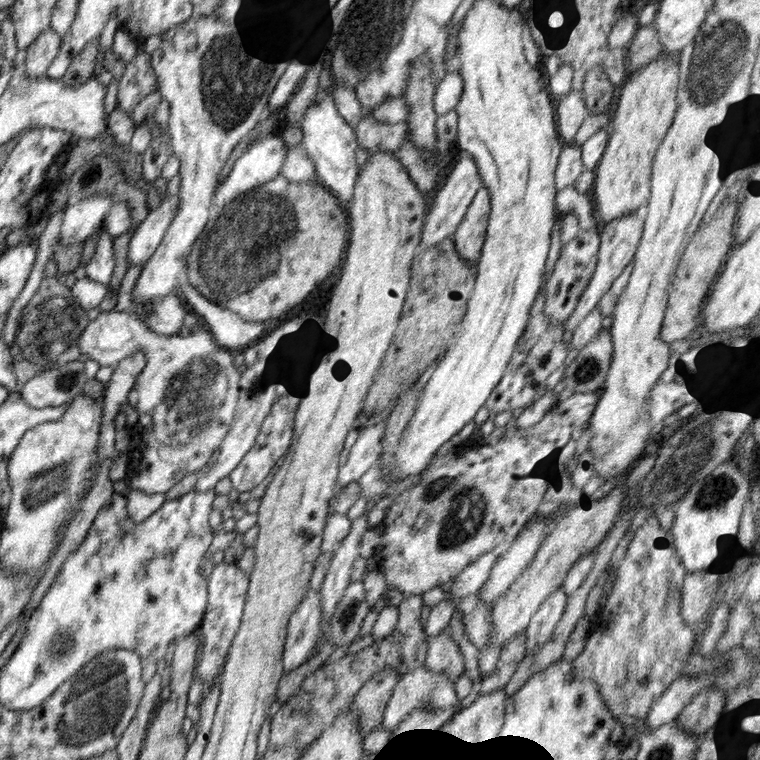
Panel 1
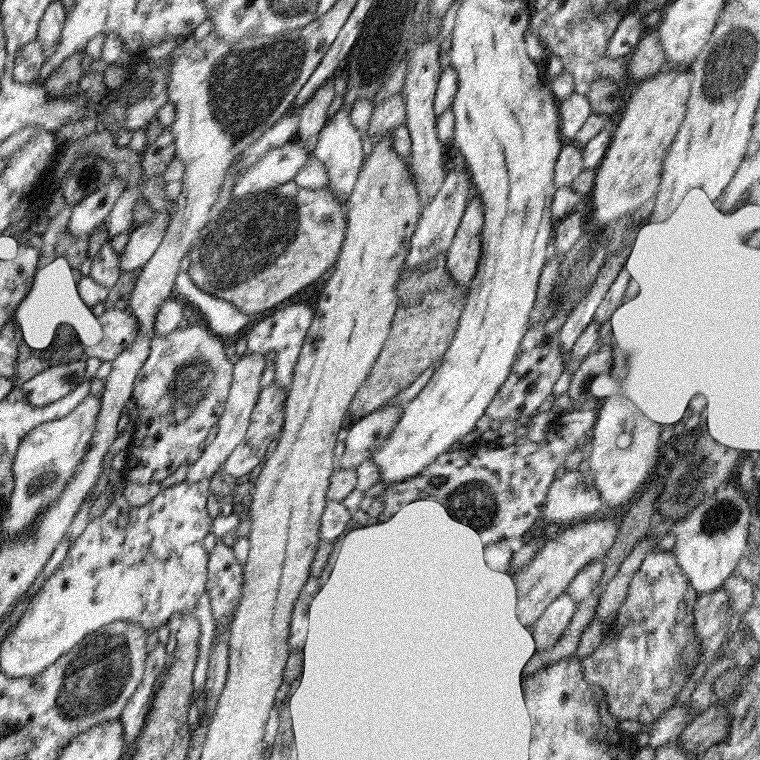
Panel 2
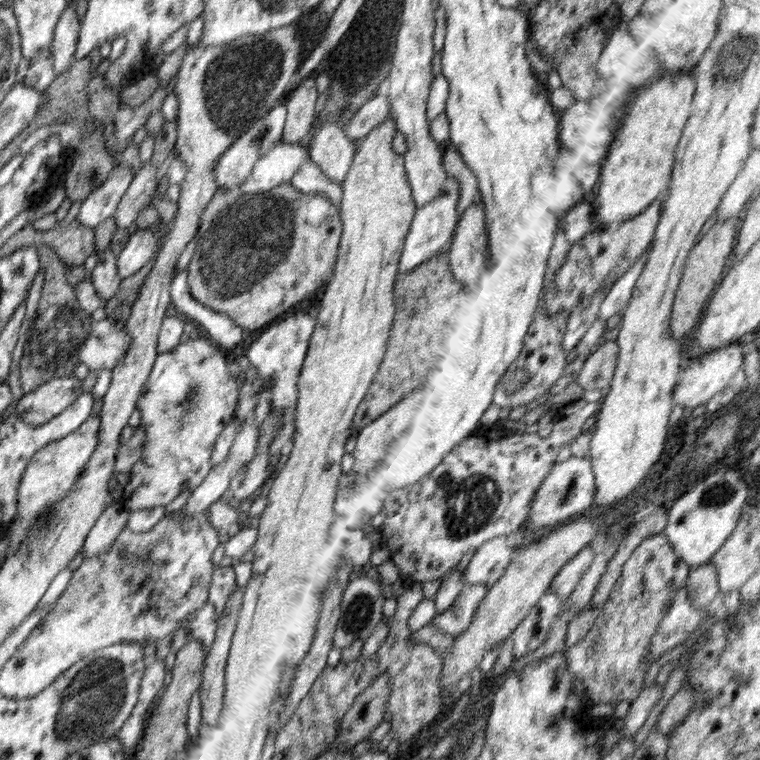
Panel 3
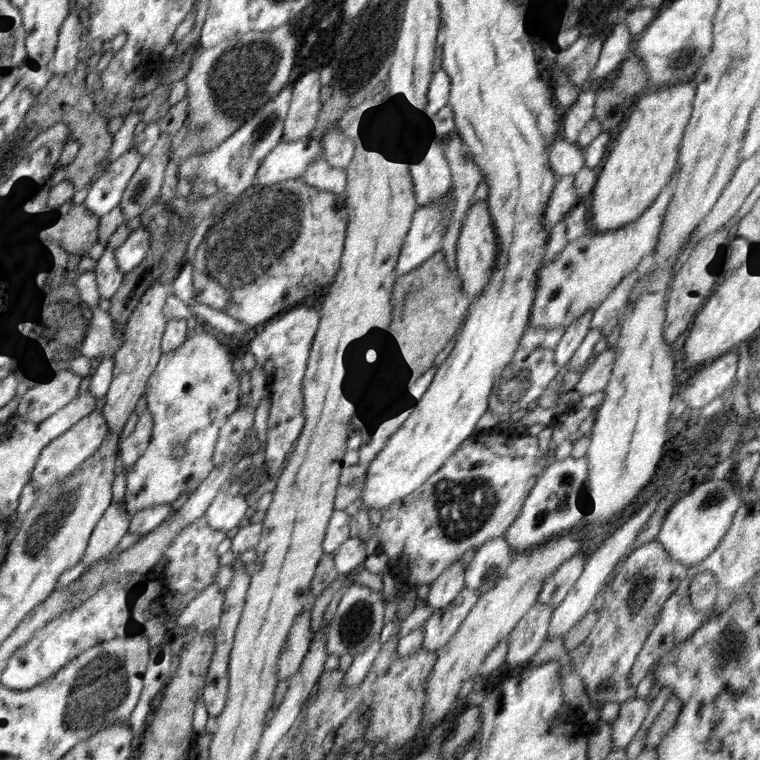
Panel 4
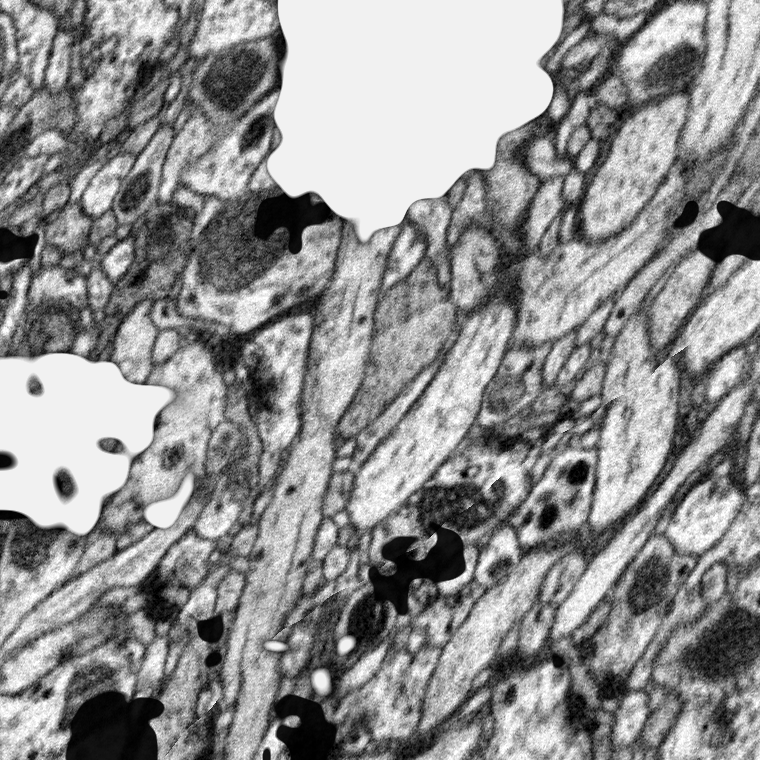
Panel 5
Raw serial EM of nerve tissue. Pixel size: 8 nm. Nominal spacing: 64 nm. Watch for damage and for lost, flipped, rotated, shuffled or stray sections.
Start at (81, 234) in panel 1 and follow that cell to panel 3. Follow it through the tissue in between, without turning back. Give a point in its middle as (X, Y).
(102, 204)

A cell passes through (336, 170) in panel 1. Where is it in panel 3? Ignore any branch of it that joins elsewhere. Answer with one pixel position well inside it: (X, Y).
(334, 153)

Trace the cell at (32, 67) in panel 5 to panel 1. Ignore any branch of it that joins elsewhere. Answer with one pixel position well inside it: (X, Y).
(33, 9)

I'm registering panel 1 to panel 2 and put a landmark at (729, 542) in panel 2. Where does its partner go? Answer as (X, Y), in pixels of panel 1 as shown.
(721, 516)

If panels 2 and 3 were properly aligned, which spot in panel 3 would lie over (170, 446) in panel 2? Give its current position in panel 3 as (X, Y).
(174, 467)

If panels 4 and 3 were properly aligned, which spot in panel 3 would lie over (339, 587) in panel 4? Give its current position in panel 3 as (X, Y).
(342, 582)

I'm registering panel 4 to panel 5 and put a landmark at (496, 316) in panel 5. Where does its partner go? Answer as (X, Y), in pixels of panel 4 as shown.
(505, 309)

